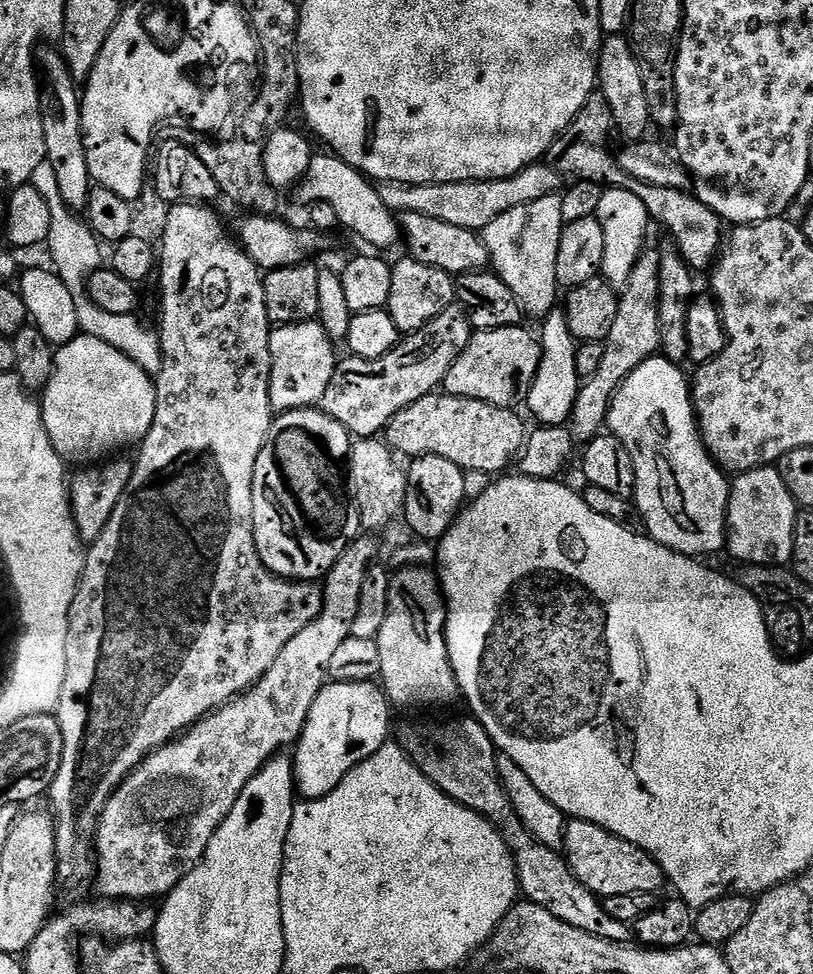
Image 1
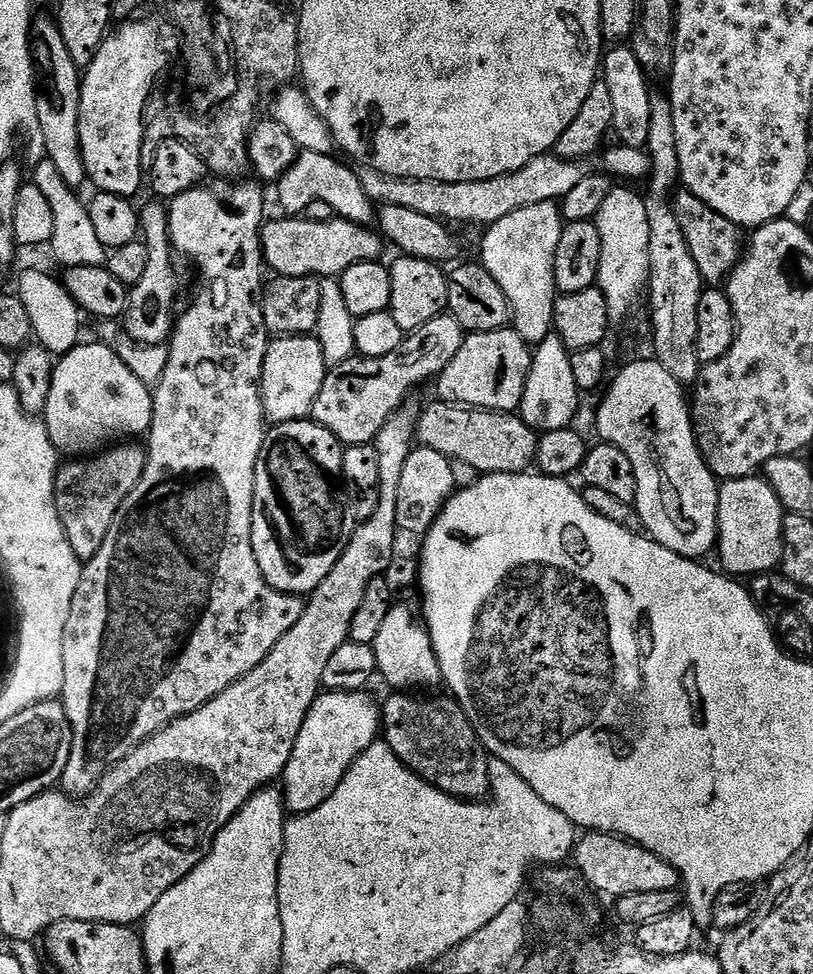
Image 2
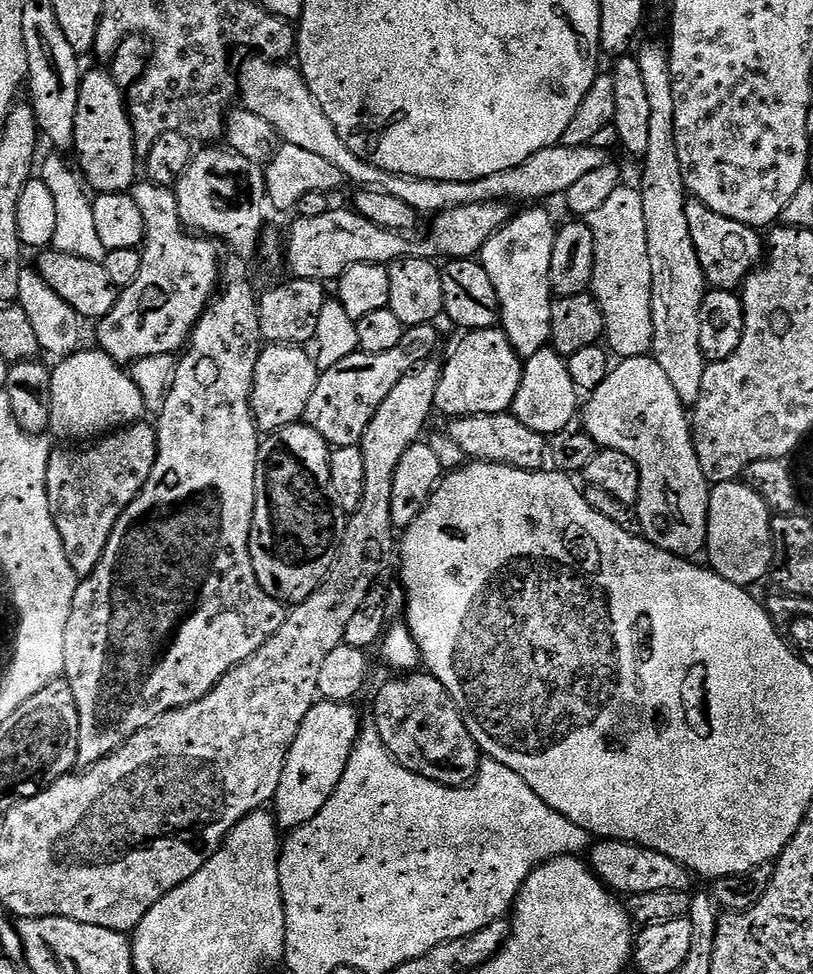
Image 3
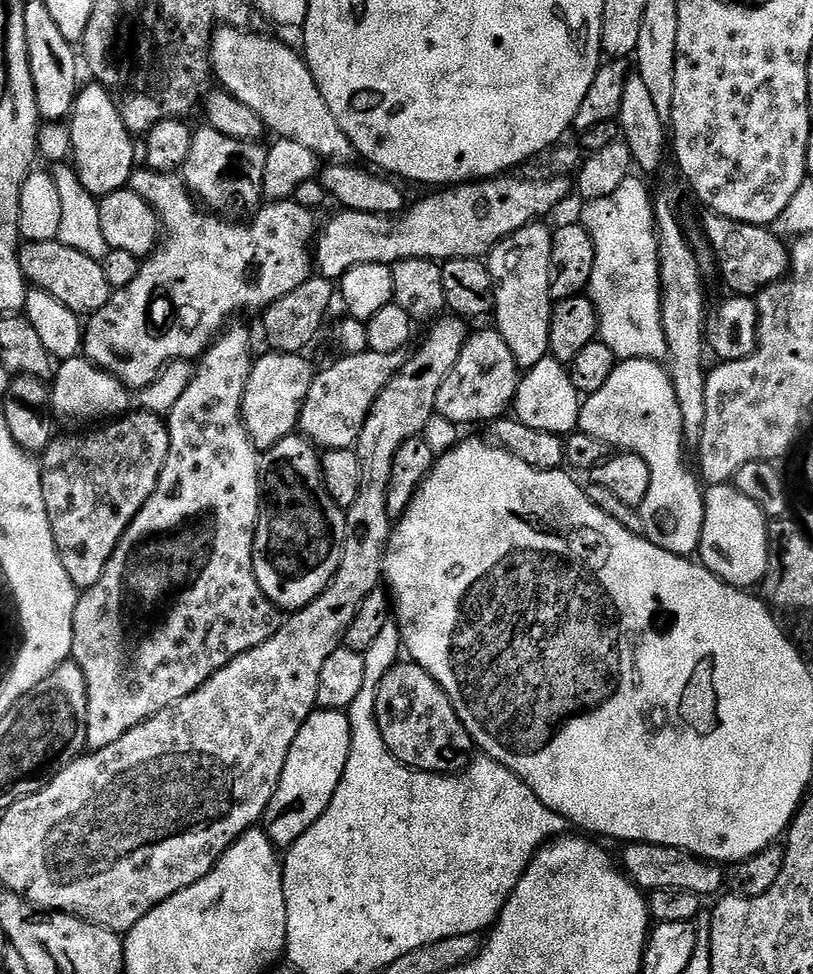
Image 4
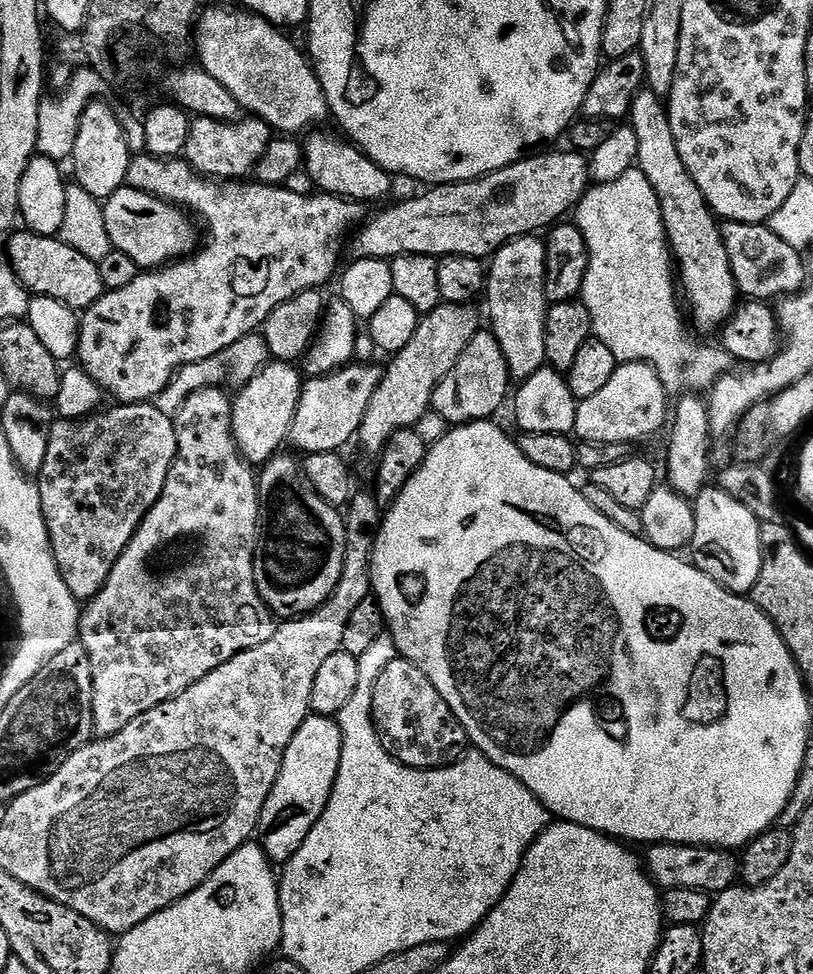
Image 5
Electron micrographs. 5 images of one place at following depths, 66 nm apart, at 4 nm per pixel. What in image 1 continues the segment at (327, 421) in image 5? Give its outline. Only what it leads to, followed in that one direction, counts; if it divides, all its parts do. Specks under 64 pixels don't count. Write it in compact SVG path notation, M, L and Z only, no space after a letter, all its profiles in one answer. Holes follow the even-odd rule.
M459 306L447 308L417 332L405 335L394 350L382 354L382 358L367 360L349 355L348 360L341 359L318 407L330 418L342 422L353 437L379 437L394 414L443 385L446 374L450 374L450 366L454 366L458 354L466 350L473 334L474 329L464 309Z

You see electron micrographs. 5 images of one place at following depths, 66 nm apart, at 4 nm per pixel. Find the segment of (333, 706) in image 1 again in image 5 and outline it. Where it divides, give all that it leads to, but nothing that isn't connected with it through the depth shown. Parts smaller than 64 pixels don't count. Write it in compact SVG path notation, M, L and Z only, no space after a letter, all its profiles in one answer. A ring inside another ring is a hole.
M308 715L306 722L298 726L298 734L290 738L290 746L286 746L278 782L274 782L274 790L270 790L270 798L266 798L266 806L260 815L258 843L273 865L283 866L292 860L302 842L306 842L306 834L310 834L318 818L322 818L341 762L342 730L339 724L330 716Z

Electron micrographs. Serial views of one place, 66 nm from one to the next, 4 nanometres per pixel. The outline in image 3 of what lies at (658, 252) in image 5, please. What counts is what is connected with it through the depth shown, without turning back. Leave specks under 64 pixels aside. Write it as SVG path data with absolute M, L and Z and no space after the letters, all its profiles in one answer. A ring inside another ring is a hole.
M621 186L610 194L610 199L586 217L586 223L594 234L594 278L591 295L600 303L604 315L606 344L617 357L646 356L652 350L652 279L650 278L650 249L646 246L646 217L642 210L642 194L639 187Z

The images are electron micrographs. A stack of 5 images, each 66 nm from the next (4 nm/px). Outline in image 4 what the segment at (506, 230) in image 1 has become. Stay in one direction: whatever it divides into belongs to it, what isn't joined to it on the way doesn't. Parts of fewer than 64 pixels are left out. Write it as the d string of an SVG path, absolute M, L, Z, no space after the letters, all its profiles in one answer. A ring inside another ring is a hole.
M537 222L535 224L528 224L522 230L518 230L514 234L507 236L502 242L498 242L498 246L493 248L486 257L488 265L488 272L492 276L492 283L496 285L494 290L494 298L496 299L496 306L494 309L494 327L497 332L502 334L502 338L506 338L506 346L510 346L510 354L514 354L514 362L521 370L527 370L538 366L538 362L549 359L550 353L548 347L550 346L550 318L552 317L553 298L550 294L550 254L552 253L552 234L553 229L547 228L547 223Z

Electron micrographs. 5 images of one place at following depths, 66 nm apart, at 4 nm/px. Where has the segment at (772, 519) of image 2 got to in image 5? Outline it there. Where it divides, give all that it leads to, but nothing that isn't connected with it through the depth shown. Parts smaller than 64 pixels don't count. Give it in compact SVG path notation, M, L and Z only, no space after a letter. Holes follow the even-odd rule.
M705 486L699 496L695 497L694 507L696 522L690 545L691 563L726 590L737 594L751 593L752 587L758 582L764 561L760 537L761 520L750 514L750 510L746 510L738 498L730 498L730 494L726 494L726 490L719 486Z

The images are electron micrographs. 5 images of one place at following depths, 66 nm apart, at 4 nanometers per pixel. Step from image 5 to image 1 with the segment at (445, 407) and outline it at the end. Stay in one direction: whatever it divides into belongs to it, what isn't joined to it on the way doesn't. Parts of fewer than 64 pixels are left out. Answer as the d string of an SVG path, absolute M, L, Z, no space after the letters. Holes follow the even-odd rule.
M524 326L477 331L470 338L466 350L458 354L454 366L450 366L450 374L446 374L442 388L449 396L474 398L499 408L512 408L519 396L520 399L527 397L539 365L540 341Z

